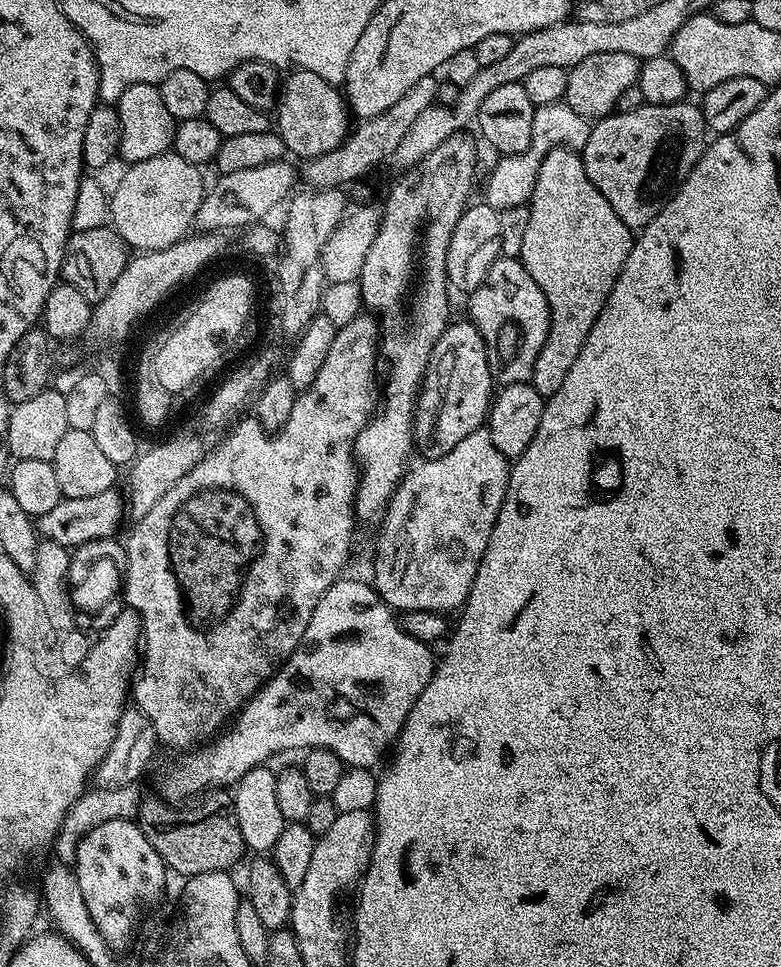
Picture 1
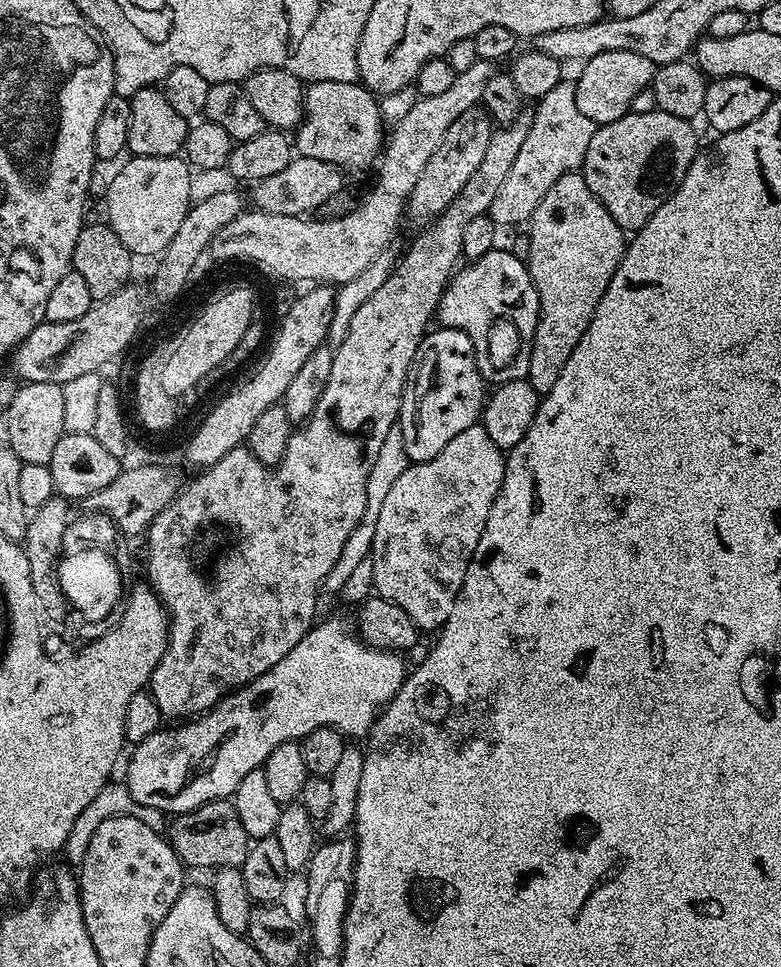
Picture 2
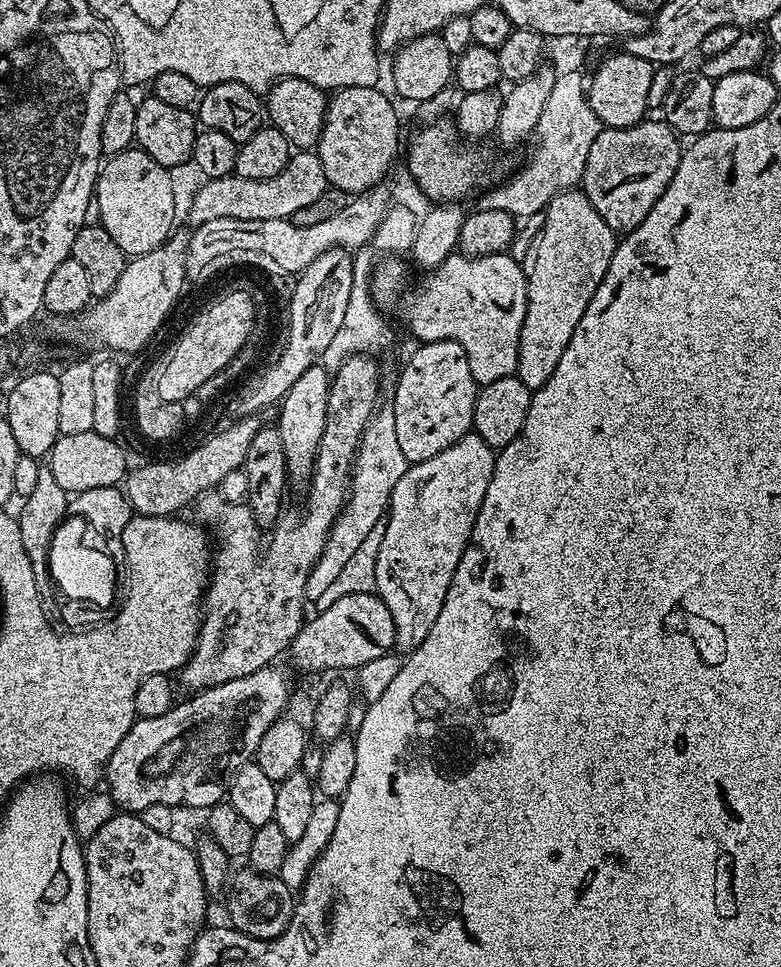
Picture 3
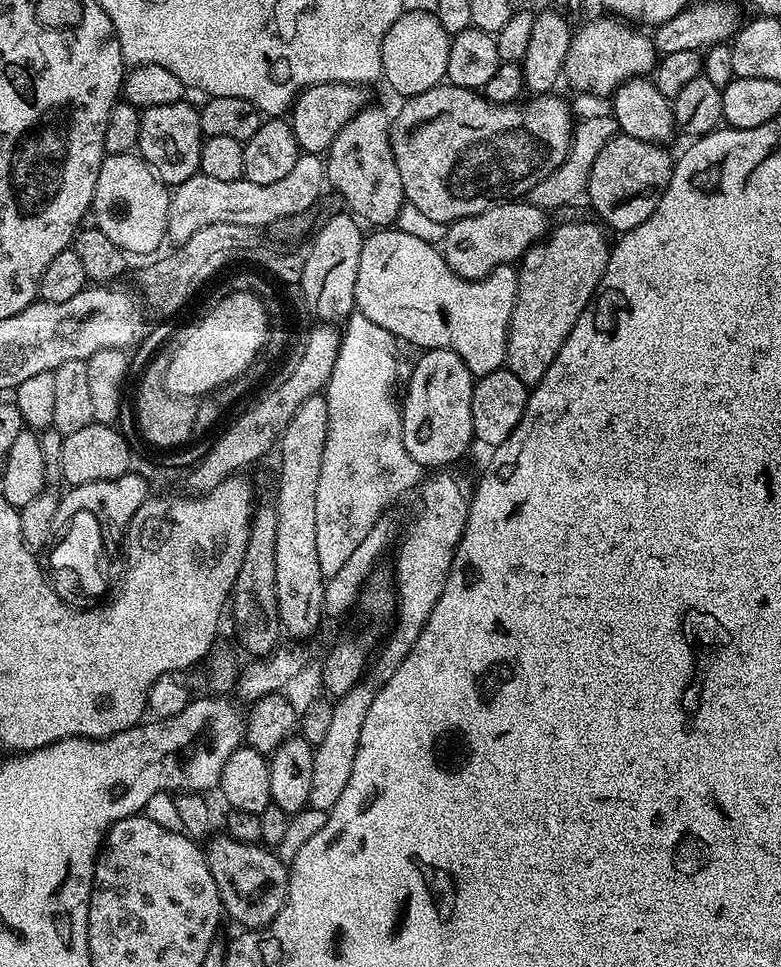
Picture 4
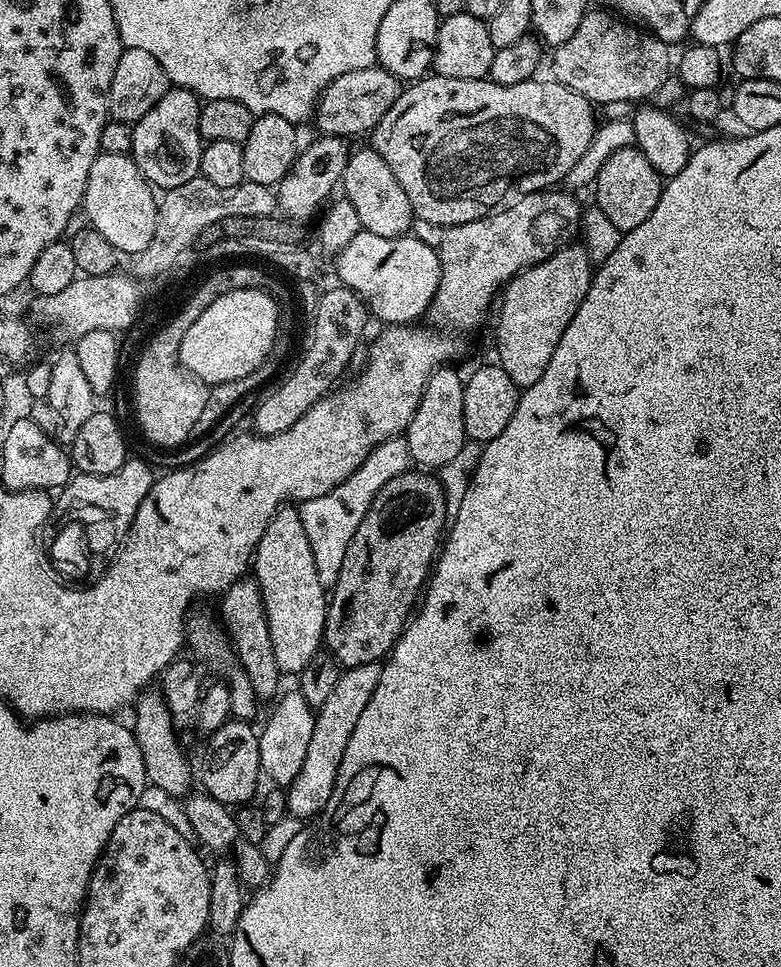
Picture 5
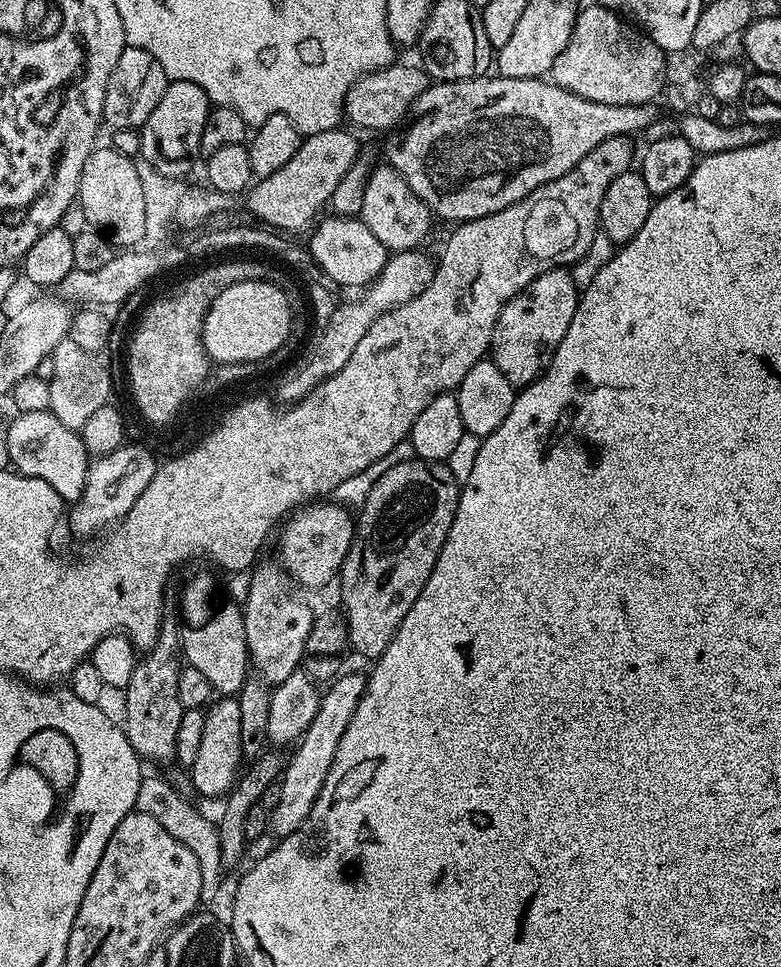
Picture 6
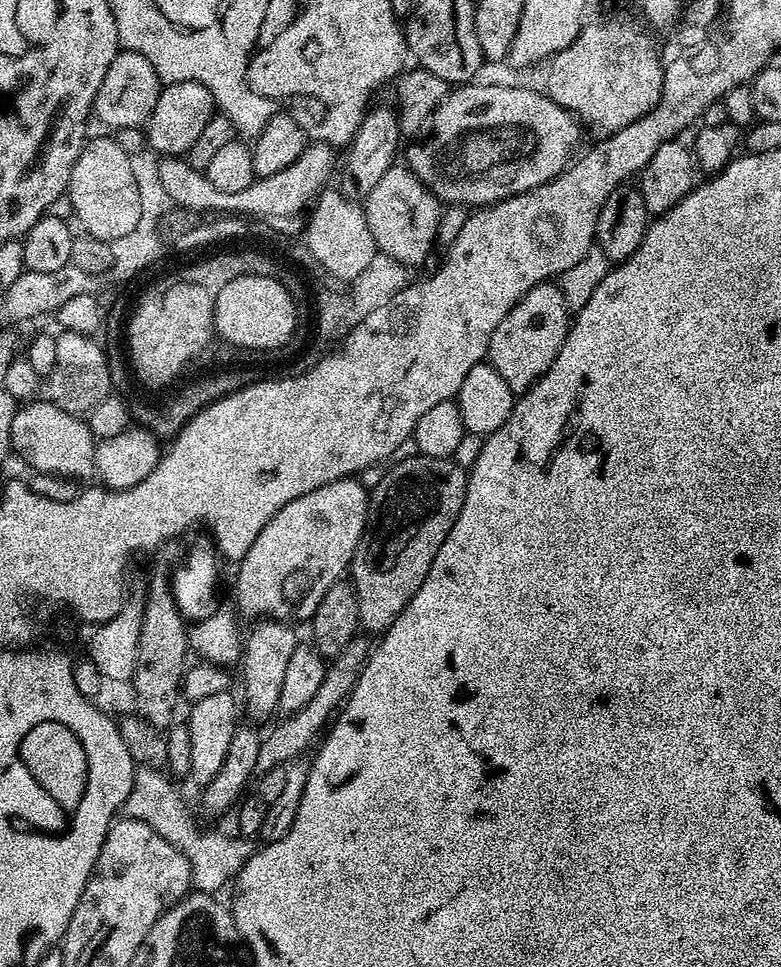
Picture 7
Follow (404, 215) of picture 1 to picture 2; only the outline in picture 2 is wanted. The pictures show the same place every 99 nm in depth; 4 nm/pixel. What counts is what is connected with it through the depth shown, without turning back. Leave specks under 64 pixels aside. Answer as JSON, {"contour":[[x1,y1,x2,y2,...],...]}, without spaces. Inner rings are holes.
{"contour":[[480,106,466,110,466,114,461,114,451,124,450,130,446,130,446,138,442,138,442,146,434,150,434,158,426,162,426,170,422,170,414,190,408,195,407,219,412,219,416,226,430,224,442,214,442,210,446,210,446,206,450,206,450,202,454,202,454,198,458,198,458,190,470,182,470,174,474,174,482,163,493,131,492,117]]}

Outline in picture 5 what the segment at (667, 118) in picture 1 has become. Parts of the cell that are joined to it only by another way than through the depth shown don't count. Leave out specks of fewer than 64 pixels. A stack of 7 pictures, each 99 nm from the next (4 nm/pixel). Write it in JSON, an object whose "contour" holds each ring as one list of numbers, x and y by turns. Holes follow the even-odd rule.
{"contour":[[639,147,618,149,606,159,605,165,597,175,594,183,594,204,601,208,602,213,614,222,621,233,626,233,642,226,642,222,650,218,654,206,658,206,661,187,662,177,658,170,654,170,654,166,650,166,646,154,640,151]]}

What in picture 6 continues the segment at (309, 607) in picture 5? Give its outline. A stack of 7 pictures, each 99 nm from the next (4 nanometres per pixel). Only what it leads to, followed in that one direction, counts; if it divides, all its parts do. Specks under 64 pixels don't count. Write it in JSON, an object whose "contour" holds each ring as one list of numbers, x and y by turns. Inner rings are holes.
{"contour":[[279,563,262,564,251,573,248,601,242,605,242,611,251,667,265,684,275,686,286,682,301,667,314,612,308,609,306,601,300,600,297,585]]}

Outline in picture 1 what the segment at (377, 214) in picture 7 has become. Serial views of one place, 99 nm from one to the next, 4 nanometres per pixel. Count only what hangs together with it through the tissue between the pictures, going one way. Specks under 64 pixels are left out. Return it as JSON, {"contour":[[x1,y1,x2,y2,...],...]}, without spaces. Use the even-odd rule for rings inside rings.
{"contour":[[301,68,289,73,274,108,275,131,279,132,285,149,291,155,293,152,303,158,324,156,344,143,350,135,350,109,346,97,337,85,326,82,326,78,318,78,318,74,310,70]]}

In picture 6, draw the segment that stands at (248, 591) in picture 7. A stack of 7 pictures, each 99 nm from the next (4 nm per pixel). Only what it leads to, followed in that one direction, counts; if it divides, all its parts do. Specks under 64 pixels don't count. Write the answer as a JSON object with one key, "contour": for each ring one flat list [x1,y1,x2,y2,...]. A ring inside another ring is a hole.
{"contour":[[316,502,311,506,301,507,279,529,279,563,301,589,320,588,339,577,354,535,354,516,348,512,351,511,343,504]]}

